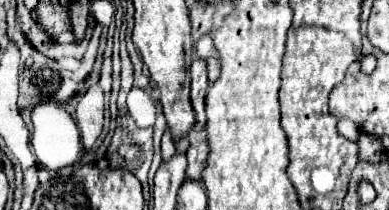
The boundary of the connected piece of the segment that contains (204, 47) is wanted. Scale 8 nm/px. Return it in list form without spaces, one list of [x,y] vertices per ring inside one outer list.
[[[205,34],[205,36],[197,42],[197,46],[195,46],[195,56],[201,58],[201,60],[207,60],[209,56],[217,56],[217,50],[215,50],[215,46],[213,46],[211,34]]]

